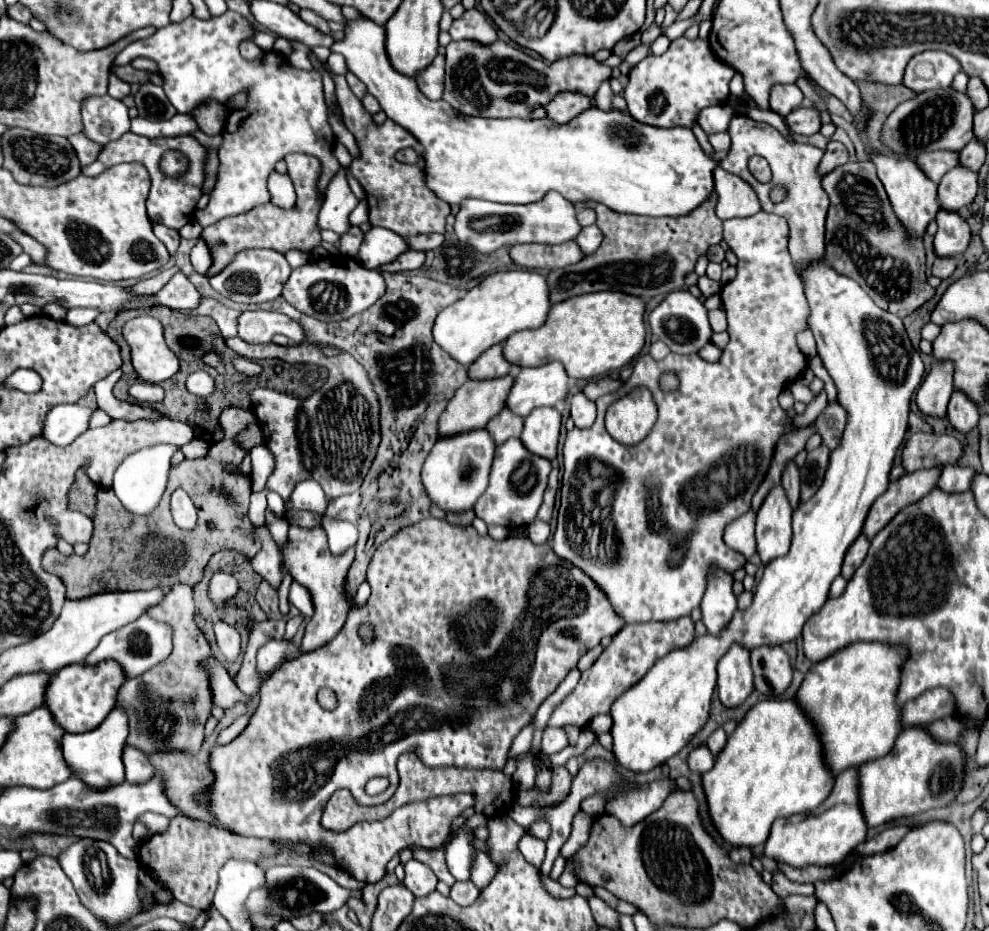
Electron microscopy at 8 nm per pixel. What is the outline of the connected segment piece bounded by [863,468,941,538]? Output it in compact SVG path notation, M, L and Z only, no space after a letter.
M941 468L917 470L913 474L905 474L899 480L891 482L887 492L879 496L871 506L863 526L863 534L867 538L873 538L881 528L889 524L891 518L895 518L899 510L903 510L907 504L921 500L927 492L931 492L937 484L939 474L941 474Z

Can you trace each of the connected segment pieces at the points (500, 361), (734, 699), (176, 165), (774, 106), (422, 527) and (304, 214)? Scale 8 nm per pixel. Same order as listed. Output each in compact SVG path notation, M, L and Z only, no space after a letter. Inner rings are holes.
M495 344L495 348L483 352L483 356L479 356L479 360L475 360L475 364L469 366L469 378L487 380L507 376L511 370L513 370L511 362L507 362L503 356L503 344Z
M731 648L717 666L717 696L725 708L741 706L753 692L753 672L749 664L749 652L743 648Z
M169 152L169 154L163 158L163 162L161 162L161 168L163 168L169 176L181 174L181 172L185 170L185 166L187 166L187 162L185 162L179 154L175 154L175 152Z
M775 84L775 88L771 88L769 110L781 116L787 116L791 110L801 106L801 100L803 100L803 94L795 84Z
M427 518L421 520L413 526L403 528L401 532L397 532L391 540L387 540L385 544L381 544L377 548L377 552L371 558L371 564L367 568L367 578L365 578L371 586L371 596L367 600L365 606L353 610L351 614L347 614L347 620L341 628L341 632L329 640L327 644L323 644L321 648L301 654L295 660L289 660L287 664L283 664L269 680L265 680L259 688L259 696L261 702L257 706L257 710L253 712L249 726L227 746L217 746L211 752L211 770L215 774L215 784L211 788L211 792L205 794L205 800L209 802L209 810L229 828L233 828L237 834L243 836L255 836L255 838L265 838L265 840L275 840L275 842L303 842L315 848L323 848L327 850L337 868L347 872L351 878L361 880L361 882L379 882L385 876L385 868L387 862L401 852L403 848L411 848L411 846L421 846L421 848L439 848L443 846L447 834L449 834L449 826L453 822L455 816L459 816L465 809L473 807L475 798L469 793L460 793L453 796L441 796L430 798L425 801L411 803L396 809L389 817L381 821L371 822L371 824L355 824L351 830L347 832L331 832L325 830L321 826L321 814L323 808L327 804L327 800L332 794L341 788L351 790L351 794L355 796L355 800L359 804L383 804L385 800L391 798L391 794L396 791L399 784L399 777L396 768L397 758L403 752L413 752L417 754L417 758L421 762L427 762L429 768L437 768L437 766L455 766L455 768L471 768L471 770L483 770L483 768L491 768L491 770L501 770L507 762L507 752L511 748L511 742L515 740L515 736L521 732L523 726L527 726L537 708L541 706L541 702L551 696L555 692L555 688L563 682L563 678L569 674L571 668L577 666L579 658L595 648L601 638L605 636L615 636L623 626L623 618L611 608L611 602L605 598L605 592L581 570L575 568L573 564L569 564L567 560L555 556L553 548L549 544L533 544L529 538L505 538L501 542L489 538L489 536L481 536L477 534L477 530L473 526L453 526L447 520L437 520L437 518ZM363 622L375 622L375 642L373 644L363 644L357 628ZM319 688L329 688L337 694L337 708L333 712L323 710L317 702L317 692ZM373 776L385 776L389 778L389 788L385 792L381 792L379 796L367 796L365 794L365 784L367 780L371 780Z
M295 153L284 158L287 172L295 185L297 192L297 204L291 210L283 210L273 204L263 204L255 206L253 210L233 216L233 218L223 218L213 226L207 226L201 234L203 240L207 240L211 252L213 252L213 266L207 272L207 276L217 274L223 266L231 262L231 256L235 256L241 250L247 248L273 248L281 254L285 254L291 248L297 248L301 252L309 252L315 246L319 246L321 236L317 228L317 214L321 208L321 202L317 200L317 176L321 172L321 164L317 158L309 154Z

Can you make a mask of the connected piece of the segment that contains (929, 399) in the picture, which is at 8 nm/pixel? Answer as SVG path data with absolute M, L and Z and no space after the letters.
M935 360L915 396L919 410L927 416L945 416L953 390L953 364Z

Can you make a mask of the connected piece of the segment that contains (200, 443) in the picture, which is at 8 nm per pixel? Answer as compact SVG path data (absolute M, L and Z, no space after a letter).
M194 437L191 442L181 446L179 451L183 452L186 459L198 459L204 457L210 444L202 438Z

